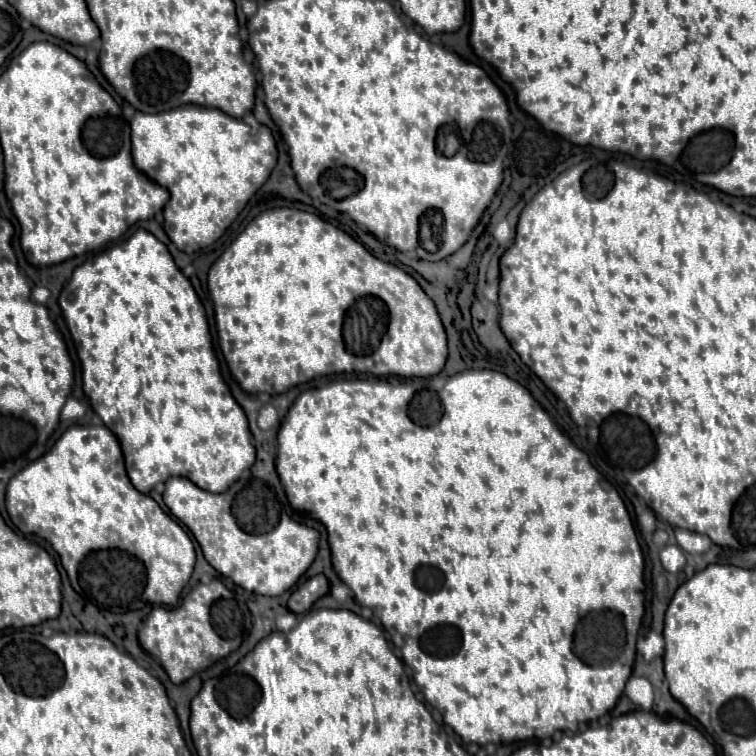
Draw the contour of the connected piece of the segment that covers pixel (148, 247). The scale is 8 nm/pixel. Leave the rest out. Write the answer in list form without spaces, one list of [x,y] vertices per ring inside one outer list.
[[[137,229],[129,239],[97,253],[95,257],[91,257],[83,265],[79,265],[73,271],[73,277],[69,279],[65,289],[61,291],[59,305],[63,309],[63,317],[67,321],[67,327],[71,331],[73,341],[75,341],[75,347],[77,347],[77,355],[81,359],[83,391],[89,397],[93,411],[103,419],[105,427],[109,427],[117,435],[121,449],[123,449],[123,455],[125,455],[127,475],[129,475],[129,479],[131,479],[131,483],[137,491],[149,493],[157,483],[167,481],[169,477],[181,475],[181,477],[191,479],[197,487],[201,487],[205,491],[223,493],[239,479],[239,475],[245,469],[249,469],[255,463],[257,451],[255,451],[255,445],[253,445],[249,423],[247,423],[247,417],[245,417],[241,405],[235,401],[235,397],[231,395],[231,389],[227,387],[227,383],[221,377],[221,367],[219,367],[219,359],[217,359],[215,349],[213,349],[213,339],[211,339],[211,333],[209,333],[205,309],[203,309],[191,281],[175,265],[165,243],[161,243],[153,233],[149,233],[145,229]]]

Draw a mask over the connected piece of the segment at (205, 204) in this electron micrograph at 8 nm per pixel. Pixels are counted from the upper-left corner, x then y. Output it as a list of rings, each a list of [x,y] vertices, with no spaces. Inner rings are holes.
[[[181,105],[163,113],[135,113],[131,119],[131,151],[137,169],[169,189],[171,199],[163,211],[165,233],[183,253],[195,253],[217,241],[277,165],[277,143],[269,127],[261,125],[259,133],[253,135],[245,121],[229,117],[221,109],[199,105]]]

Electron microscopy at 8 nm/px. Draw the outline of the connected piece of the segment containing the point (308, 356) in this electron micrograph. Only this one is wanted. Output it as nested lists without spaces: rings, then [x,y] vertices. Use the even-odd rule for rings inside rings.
[[[271,209],[261,215],[257,215],[247,229],[225,249],[225,253],[213,263],[207,279],[213,307],[215,307],[215,321],[217,321],[217,333],[219,333],[219,347],[225,355],[225,361],[247,393],[261,393],[267,391],[269,395],[285,393],[287,389],[299,385],[305,379],[311,379],[313,375],[331,375],[331,373],[371,373],[371,375],[399,375],[399,377],[431,377],[437,375],[445,361],[447,361],[447,333],[441,323],[441,317],[437,313],[435,303],[427,297],[427,293],[419,287],[419,283],[405,273],[403,269],[385,263],[377,257],[373,257],[359,241],[355,241],[345,231],[337,229],[329,221],[321,219],[315,213],[299,211],[299,209]]]

